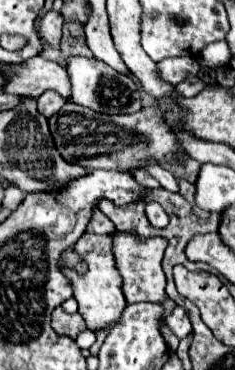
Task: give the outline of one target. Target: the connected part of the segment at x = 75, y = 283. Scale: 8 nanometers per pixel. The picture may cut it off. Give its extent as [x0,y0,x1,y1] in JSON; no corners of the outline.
[61,234,125,330]

